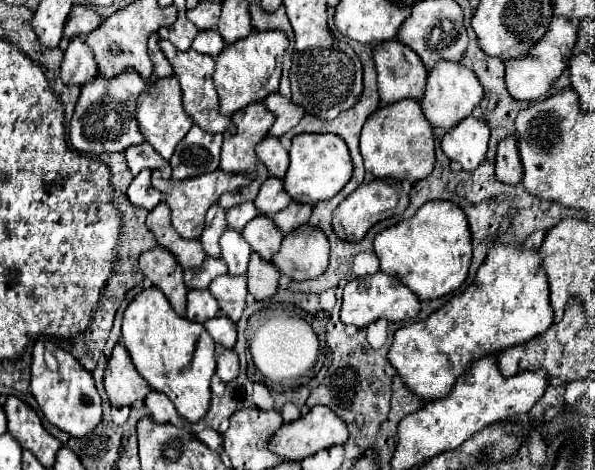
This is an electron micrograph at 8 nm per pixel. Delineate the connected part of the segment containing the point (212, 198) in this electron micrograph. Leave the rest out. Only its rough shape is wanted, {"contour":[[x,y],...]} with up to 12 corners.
{"contour":[[153,170],[153,188],[171,208],[183,238],[199,238],[207,208],[223,192],[249,184],[223,170],[165,180]]}

